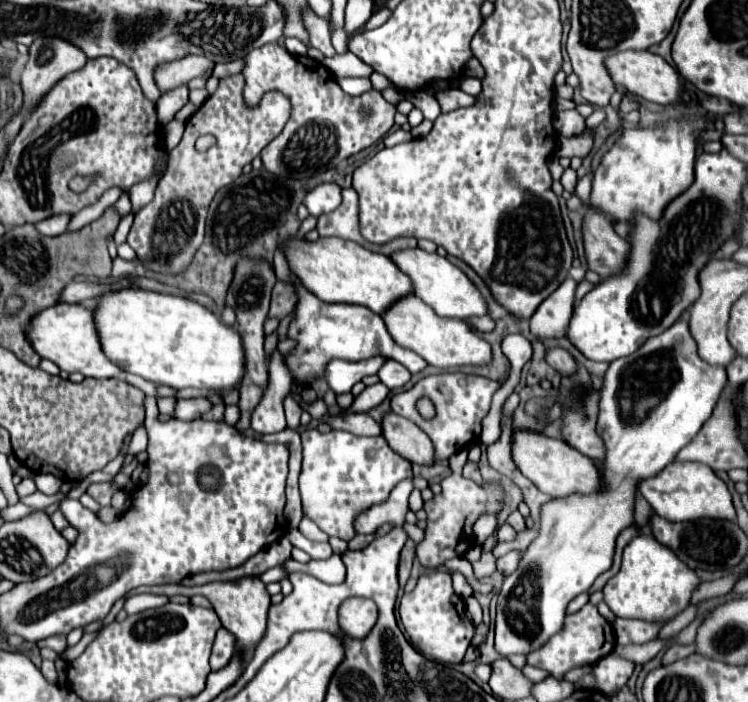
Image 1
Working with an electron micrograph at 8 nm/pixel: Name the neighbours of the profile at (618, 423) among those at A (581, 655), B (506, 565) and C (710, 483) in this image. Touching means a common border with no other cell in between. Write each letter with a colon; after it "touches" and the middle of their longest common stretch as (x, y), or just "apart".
A: touches (549, 637)
B: touches (517, 565)
C: touches (653, 476)

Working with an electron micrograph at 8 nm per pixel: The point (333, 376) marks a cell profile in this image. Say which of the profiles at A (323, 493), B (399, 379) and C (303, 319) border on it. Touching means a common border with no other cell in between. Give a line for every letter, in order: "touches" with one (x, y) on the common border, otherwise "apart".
A: apart
B: touches (381, 367)
C: touches (355, 361)

